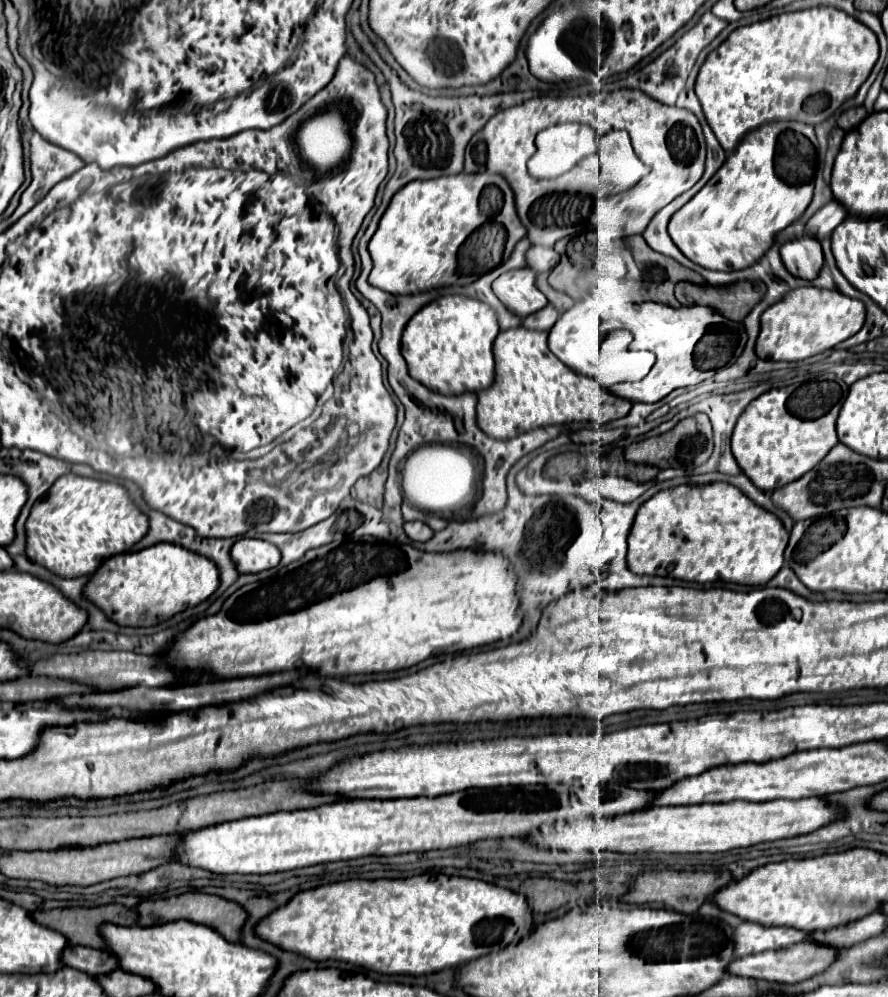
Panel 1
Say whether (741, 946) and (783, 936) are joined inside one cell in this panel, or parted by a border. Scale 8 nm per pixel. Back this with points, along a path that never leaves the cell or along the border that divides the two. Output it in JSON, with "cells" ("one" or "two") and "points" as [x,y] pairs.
{"cells":"one","points":[[757,942],[769,932]]}

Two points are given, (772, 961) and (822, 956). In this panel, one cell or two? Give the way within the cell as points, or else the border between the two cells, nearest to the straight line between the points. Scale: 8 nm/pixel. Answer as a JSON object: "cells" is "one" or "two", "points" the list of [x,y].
{"cells":"one","points":[[818,963]]}

